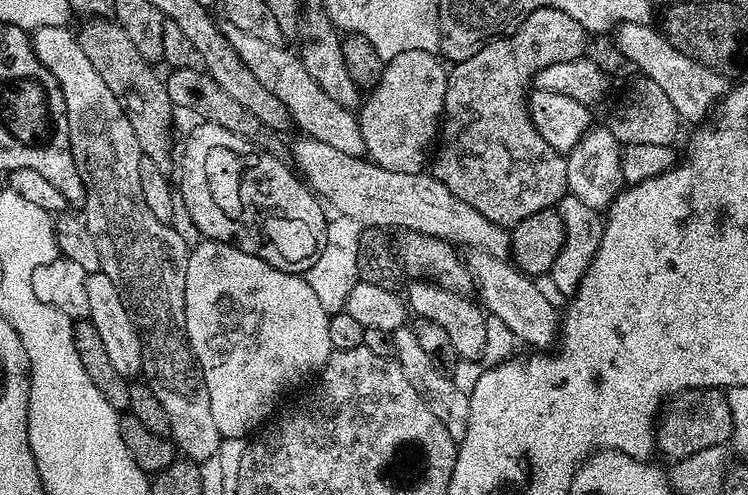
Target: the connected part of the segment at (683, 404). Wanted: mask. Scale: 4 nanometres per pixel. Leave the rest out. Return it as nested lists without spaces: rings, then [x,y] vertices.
[[[689,388],[687,392],[673,395],[667,401],[662,419],[654,429],[654,444],[669,456],[669,461],[679,462],[690,454],[724,444],[731,435],[732,415],[728,409],[727,395],[718,388]]]

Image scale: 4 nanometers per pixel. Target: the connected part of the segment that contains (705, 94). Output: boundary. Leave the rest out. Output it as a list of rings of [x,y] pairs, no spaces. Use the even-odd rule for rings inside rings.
[[[619,24],[614,32],[615,43],[625,61],[634,62],[643,71],[641,73],[645,79],[654,81],[665,91],[666,98],[673,103],[675,112],[681,118],[681,125],[686,128],[690,126],[691,129],[682,138],[683,149],[688,151],[696,145],[696,136],[715,136],[722,130],[721,124],[725,121],[726,113],[720,106],[731,92],[732,84],[726,80],[727,77],[716,72],[715,69],[698,63],[689,55],[682,54],[664,33],[653,28],[654,26],[650,24]],[[713,106],[712,114],[717,122],[698,124]]]

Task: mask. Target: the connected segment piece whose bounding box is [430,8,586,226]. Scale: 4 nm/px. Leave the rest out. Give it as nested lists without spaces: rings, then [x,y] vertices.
[[[534,10],[522,23],[508,33],[483,44],[470,58],[453,63],[448,72],[448,85],[444,99],[444,115],[442,131],[438,136],[438,147],[430,160],[431,175],[436,176],[466,206],[474,206],[482,218],[490,218],[490,222],[515,226],[530,214],[538,214],[538,210],[555,209],[568,191],[565,153],[554,150],[542,134],[534,126],[528,113],[528,97],[530,85],[546,66],[554,66],[554,62],[570,62],[581,59],[586,52],[586,33],[584,27],[570,14],[562,14],[562,10]]]

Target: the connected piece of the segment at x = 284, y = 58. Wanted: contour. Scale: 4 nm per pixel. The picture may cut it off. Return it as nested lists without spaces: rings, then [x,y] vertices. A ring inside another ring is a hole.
[[[227,22],[221,23],[219,29],[226,42],[234,46],[246,70],[250,70],[250,74],[254,74],[254,78],[258,78],[258,82],[262,82],[262,86],[266,86],[266,90],[270,90],[270,94],[274,94],[274,98],[278,98],[282,106],[286,106],[291,121],[304,130],[305,137],[326,142],[326,146],[334,146],[334,150],[342,150],[342,154],[365,155],[364,138],[360,133],[357,113],[334,102],[334,98],[330,98],[330,94],[326,94],[326,90],[322,90],[322,86],[318,86],[314,78],[310,78],[303,59],[297,53],[295,56],[285,46],[266,42],[266,38],[254,38],[254,34],[246,34],[246,30],[238,30],[238,26]]]

